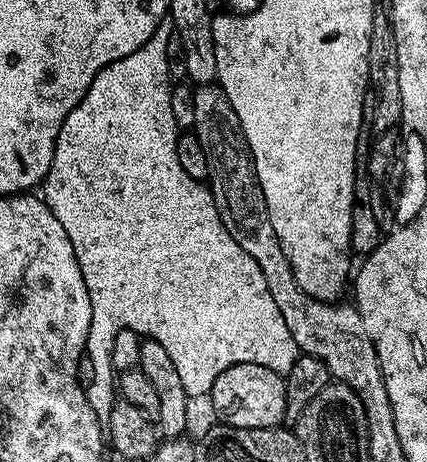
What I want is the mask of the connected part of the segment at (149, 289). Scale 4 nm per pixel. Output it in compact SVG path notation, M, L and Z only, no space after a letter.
M159 29L155 34L147 40L139 49L135 49L135 53L127 53L127 57L119 57L119 61L115 61L111 65L107 65L95 77L95 81L91 81L91 85L87 89L87 93L83 97L83 101L79 101L79 105L75 105L75 109L71 109L71 113L67 113L67 121L63 121L63 125L59 129L59 137L55 145L55 157L51 161L51 169L47 173L43 184L43 198L45 204L51 209L51 213L55 213L55 217L59 221L59 225L63 225L63 230L67 232L67 237L71 241L71 249L75 249L75 261L79 261L79 269L83 273L83 281L87 285L87 297L91 297L91 329L87 333L87 341L85 342L85 355L87 361L91 365L93 372L91 373L91 381L87 385L87 394L91 409L95 409L95 417L97 419L105 419L108 423L111 421L111 409L115 402L115 372L111 365L111 345L115 341L115 337L120 331L133 331L136 335L148 337L159 341L159 345L163 345L163 349L167 349L171 361L175 361L175 370L178 371L180 379L183 381L183 389L191 397L208 396L211 385L215 385L215 377L219 377L219 373L223 373L223 369L227 369L231 365L239 365L240 363L250 363L251 365L263 365L267 369L271 369L280 375L288 375L291 365L295 365L299 354L295 337L291 337L291 329L287 329L287 321L283 321L283 313L279 313L279 305L275 305L275 300L271 297L271 289L267 289L267 277L263 277L263 269L255 261L255 257L251 257L251 253L243 253L243 249L239 245L239 241L235 241L235 237L231 237L231 233L227 233L227 225L223 225L223 221L219 221L219 209L215 209L215 201L213 194L209 192L208 186L200 179L192 179L187 177L187 172L183 169L183 165L179 165L179 157L177 156L177 137L179 128L175 121L175 116L171 111L171 80L169 81L169 39L171 43L171 35L165 32L165 29Z

